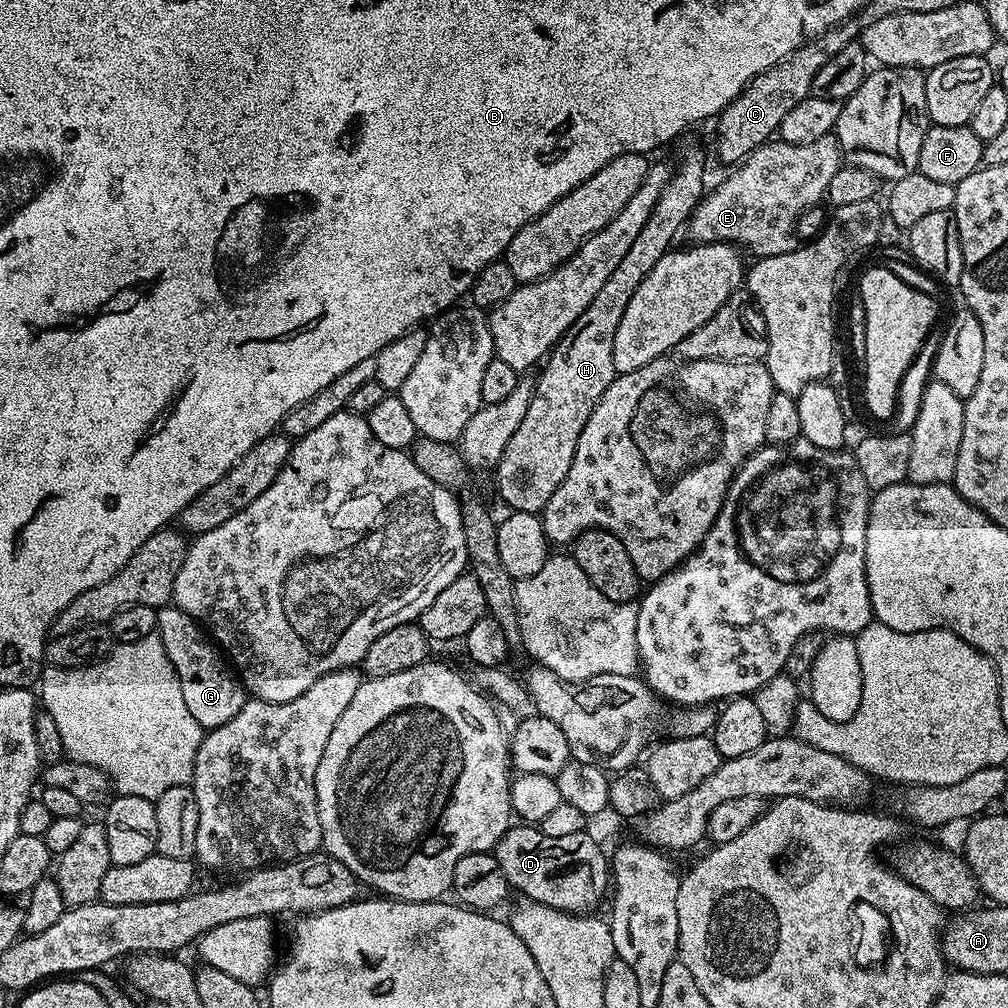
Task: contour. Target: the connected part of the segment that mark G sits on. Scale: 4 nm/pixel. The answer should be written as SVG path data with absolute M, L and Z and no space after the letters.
M165 606L156 613L155 635L160 637L162 646L166 646L166 654L170 658L170 662L178 674L178 682L182 686L182 699L186 702L186 707L190 709L190 714L194 714L194 718L198 718L201 726L206 730L217 728L225 725L230 718L234 718L234 715L238 714L248 699L247 691L223 651L213 643L209 633L201 624L180 608Z

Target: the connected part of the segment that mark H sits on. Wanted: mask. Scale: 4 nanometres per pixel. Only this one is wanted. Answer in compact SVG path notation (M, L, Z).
M688 152L681 158L680 165L673 167L670 182L666 182L653 213L646 218L646 226L642 226L630 251L539 369L540 381L535 381L530 410L526 410L526 418L522 418L518 430L514 430L514 438L506 442L506 450L494 469L496 492L511 511L543 513L554 490L562 486L562 478L566 478L566 470L570 470L570 462L574 462L578 438L594 406L598 406L602 394L618 375L614 370L614 333L618 331L618 322L622 322L622 313L630 298L634 298L634 290L642 286L646 274L650 274L675 245L672 243L676 240L676 231L687 225L689 216L705 195L704 156L700 152Z

